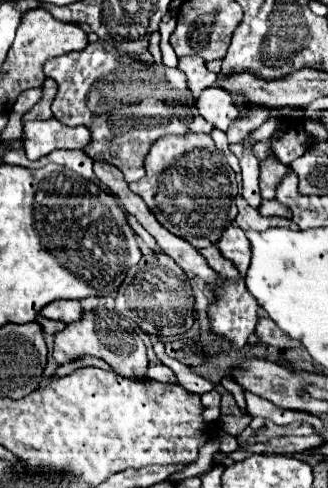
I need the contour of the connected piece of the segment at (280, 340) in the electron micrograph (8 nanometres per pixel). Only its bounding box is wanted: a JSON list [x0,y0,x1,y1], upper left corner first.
[255,317,299,349]

